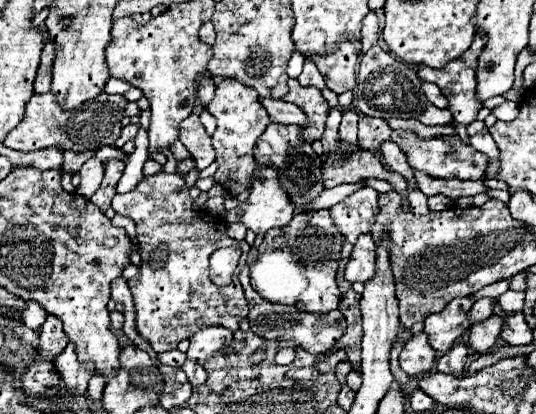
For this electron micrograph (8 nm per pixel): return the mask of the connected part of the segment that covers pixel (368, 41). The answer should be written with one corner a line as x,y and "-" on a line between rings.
365,16
365,18
363,18
363,28
361,28
363,52
367,52
369,46
377,42
377,30
379,30
379,20
377,20
377,16

